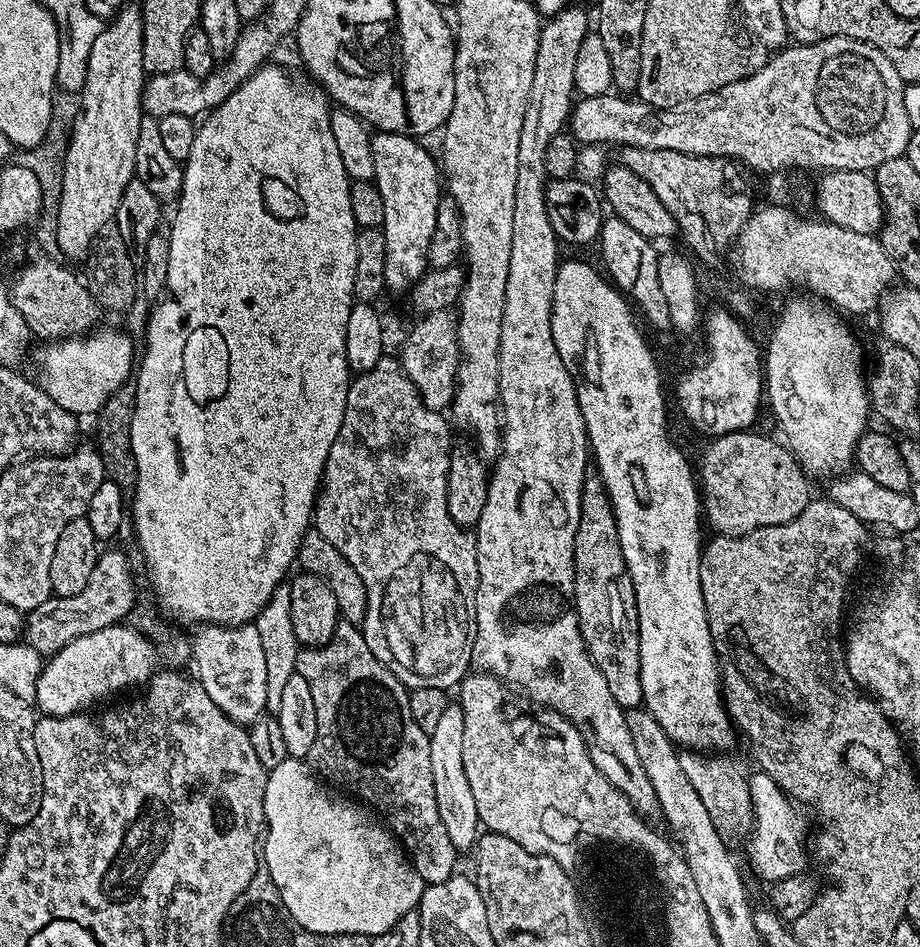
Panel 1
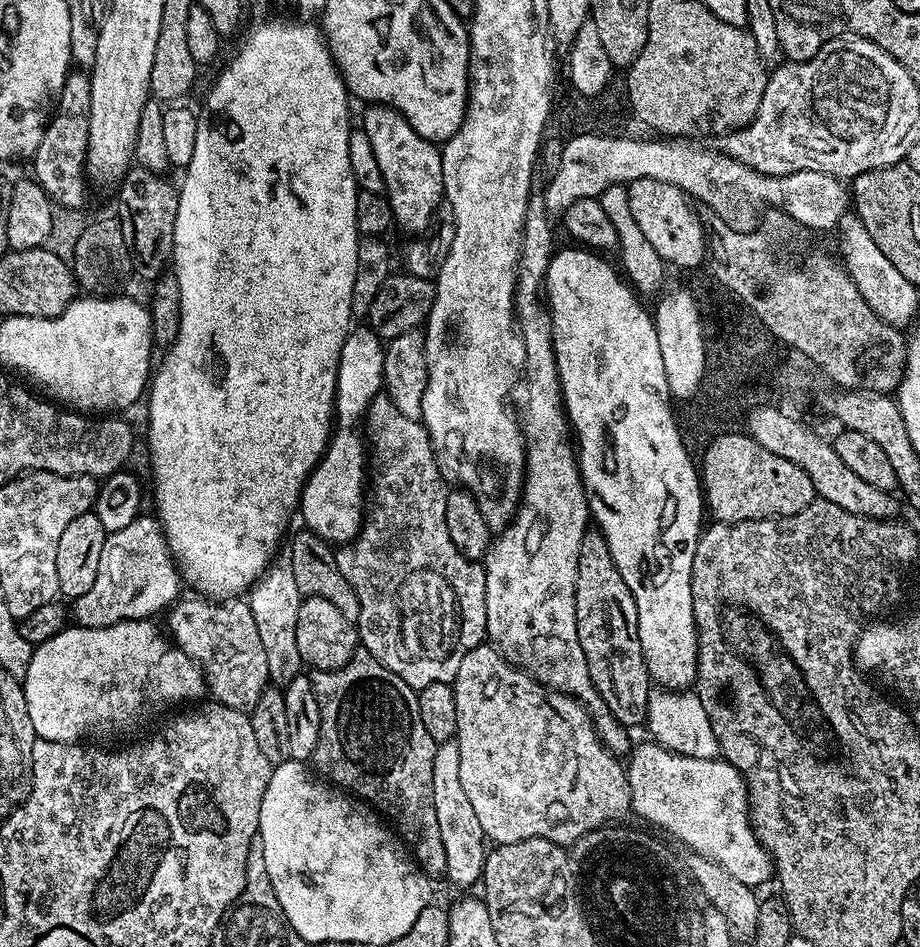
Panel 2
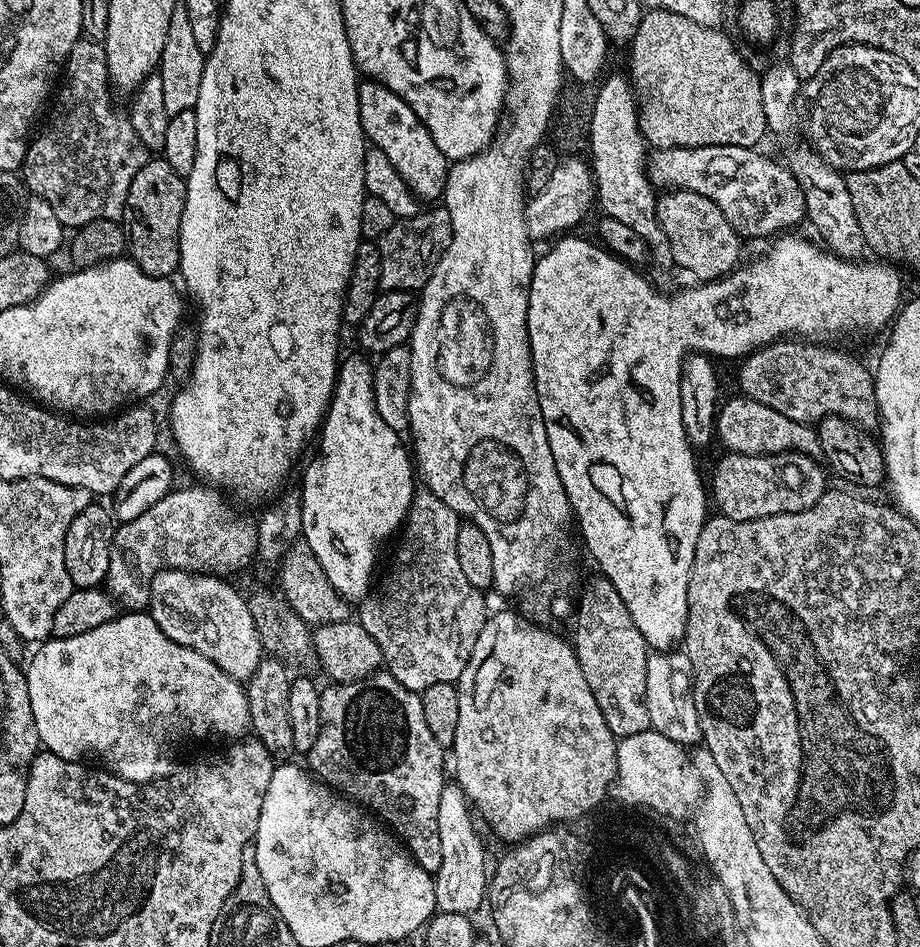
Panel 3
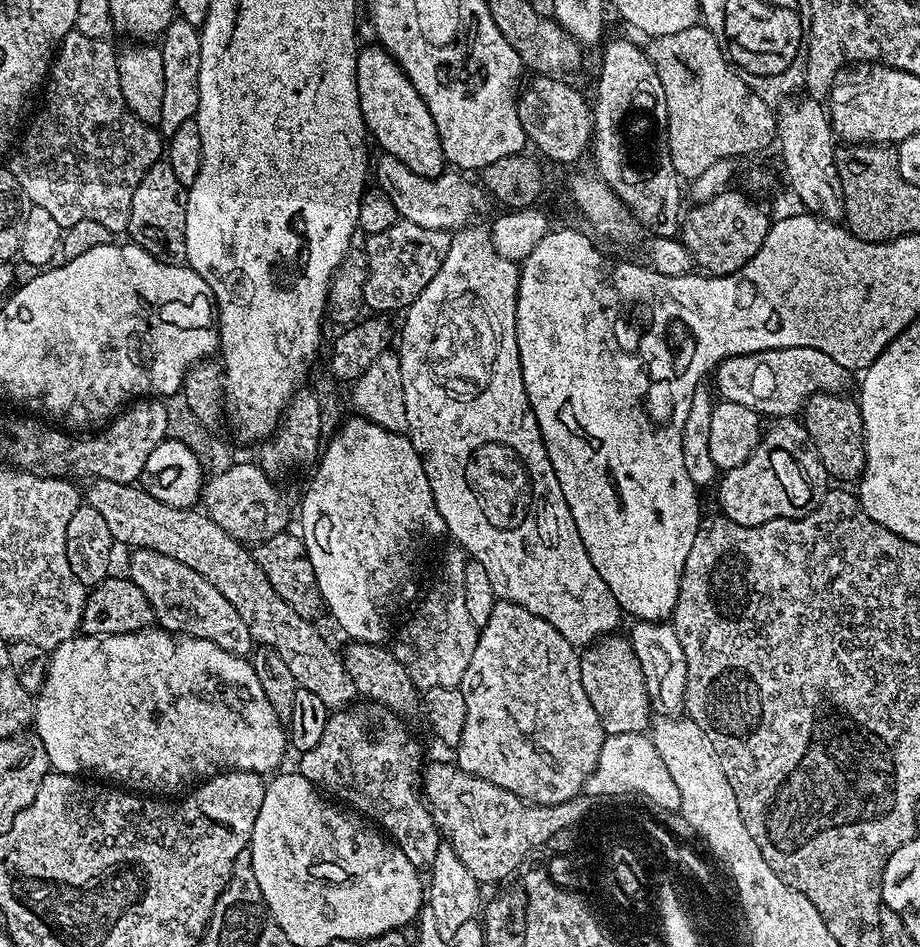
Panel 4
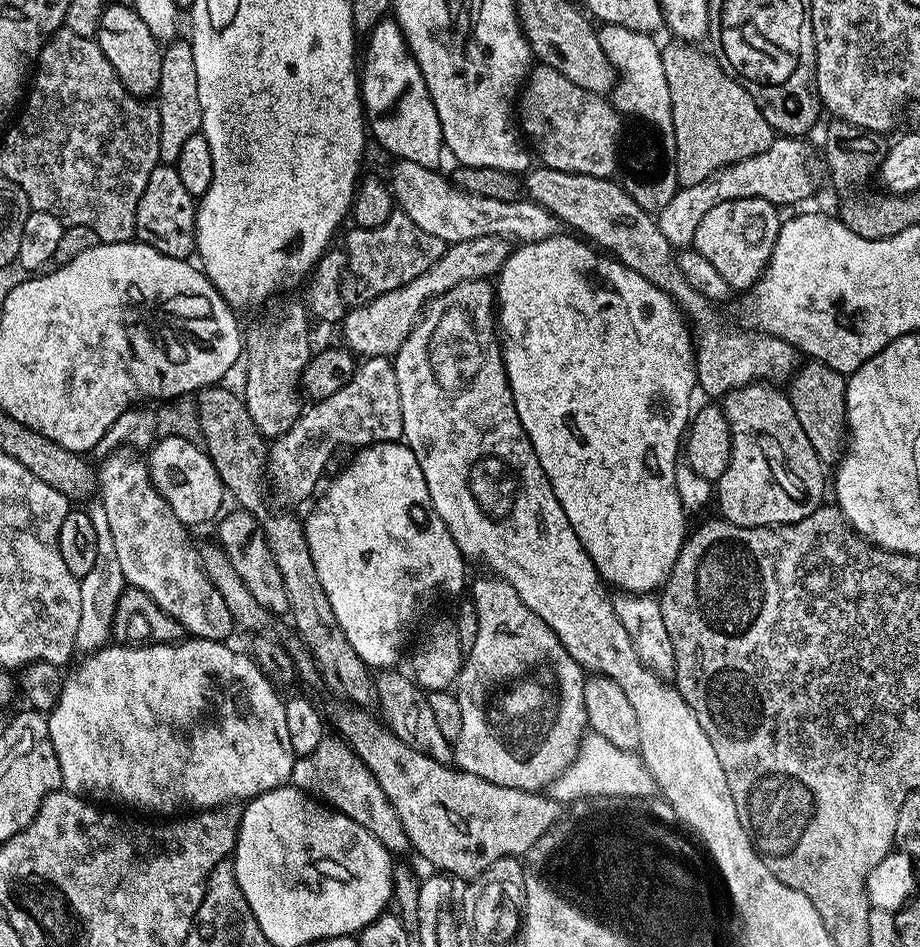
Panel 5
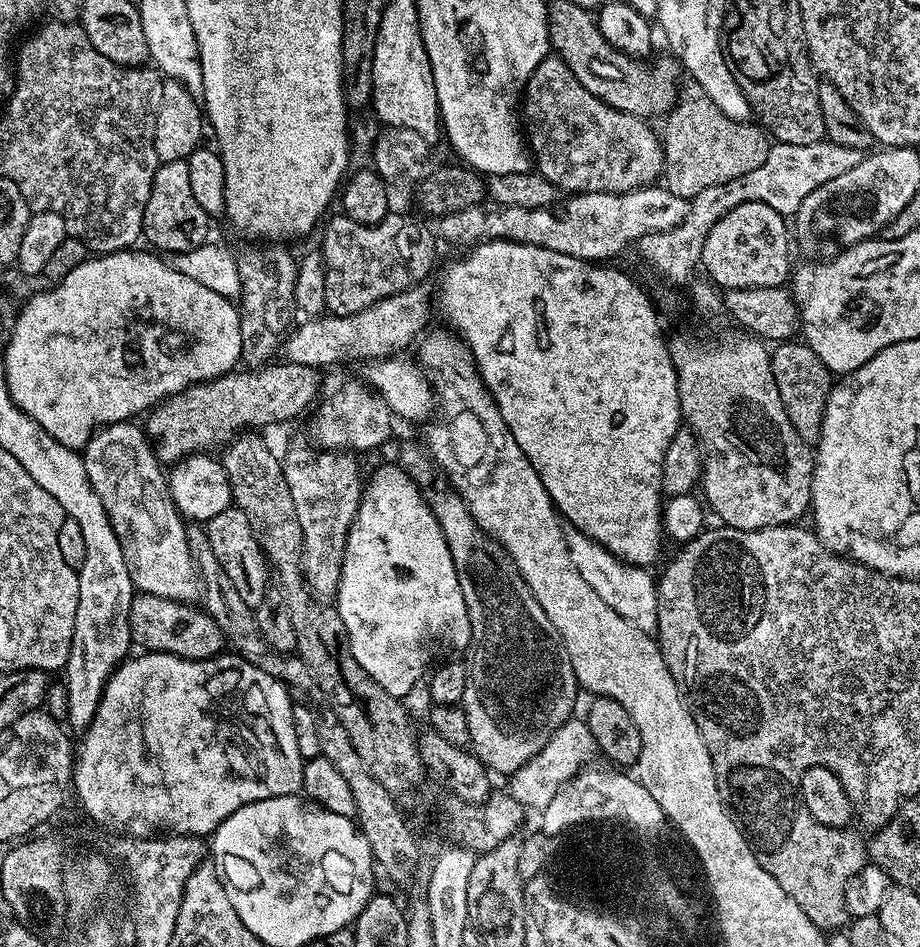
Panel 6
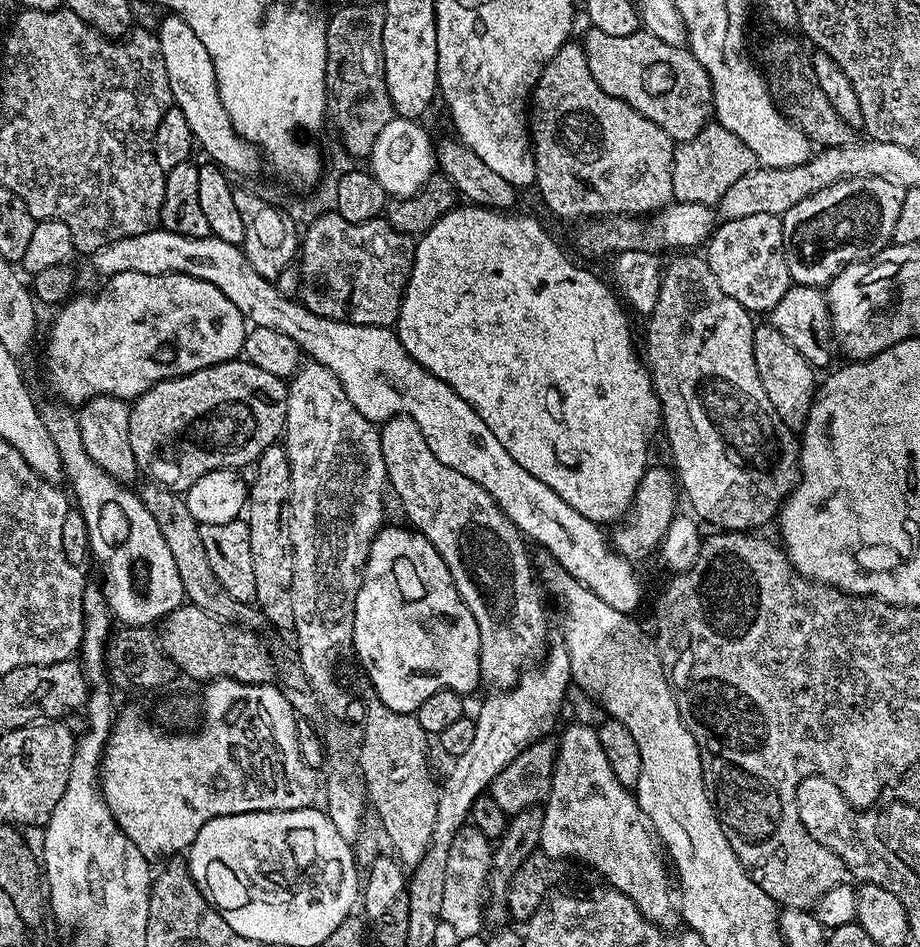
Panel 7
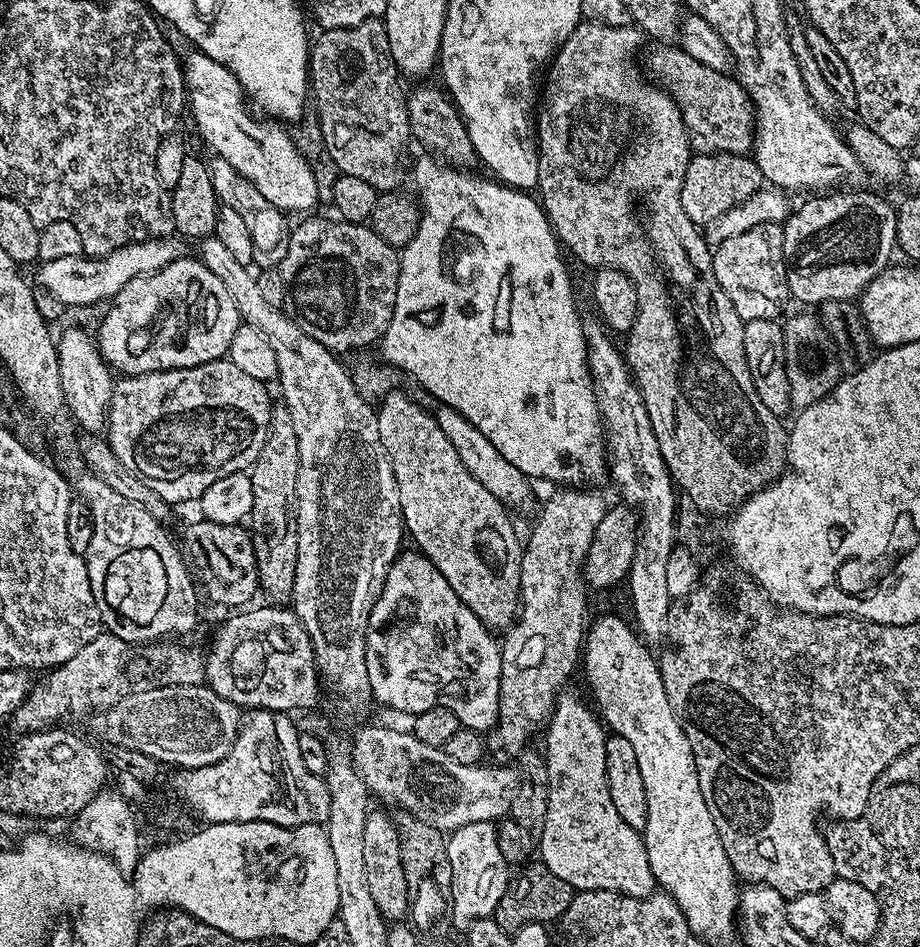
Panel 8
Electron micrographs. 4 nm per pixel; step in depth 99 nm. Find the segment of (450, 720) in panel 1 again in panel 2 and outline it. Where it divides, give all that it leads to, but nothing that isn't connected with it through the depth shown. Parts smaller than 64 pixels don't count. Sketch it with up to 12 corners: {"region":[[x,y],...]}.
{"region":[[455,739],[434,754],[444,876],[484,874],[486,837],[462,790]]}

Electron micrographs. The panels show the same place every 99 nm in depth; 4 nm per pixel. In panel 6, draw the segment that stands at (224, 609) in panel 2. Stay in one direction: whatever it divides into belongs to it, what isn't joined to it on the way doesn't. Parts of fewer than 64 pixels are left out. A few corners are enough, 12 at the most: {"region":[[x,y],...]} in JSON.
{"region":[[136,422],[82,455],[133,589],[182,604],[202,585],[186,520]]}

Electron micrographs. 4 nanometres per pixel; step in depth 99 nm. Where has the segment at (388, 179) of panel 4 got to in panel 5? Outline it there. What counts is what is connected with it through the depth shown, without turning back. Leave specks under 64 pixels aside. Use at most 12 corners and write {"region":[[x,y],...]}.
{"region":[[396,160],[399,211],[445,245],[484,235],[533,244],[561,231],[533,200],[457,188]]}

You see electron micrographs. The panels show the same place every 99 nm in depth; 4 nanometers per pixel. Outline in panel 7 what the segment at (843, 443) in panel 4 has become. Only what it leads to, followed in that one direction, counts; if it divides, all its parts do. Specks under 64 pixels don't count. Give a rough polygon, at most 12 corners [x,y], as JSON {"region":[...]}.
{"region":[[771,323],[756,324],[754,366],[791,432],[803,433],[818,372]]}

